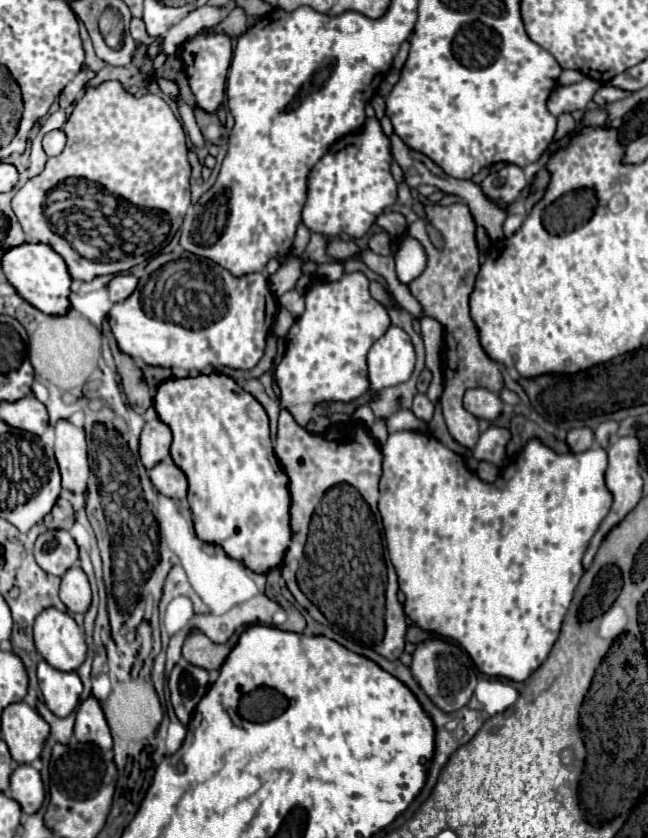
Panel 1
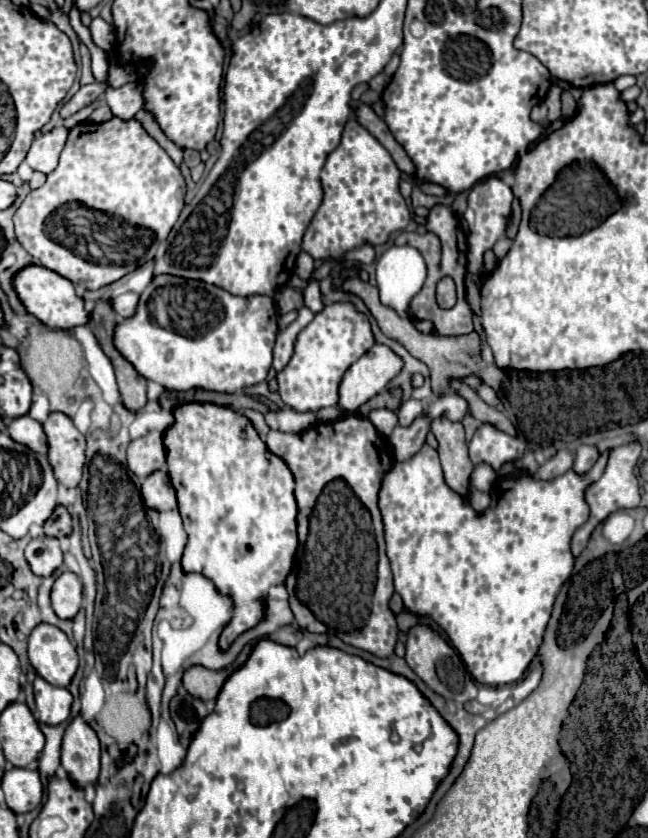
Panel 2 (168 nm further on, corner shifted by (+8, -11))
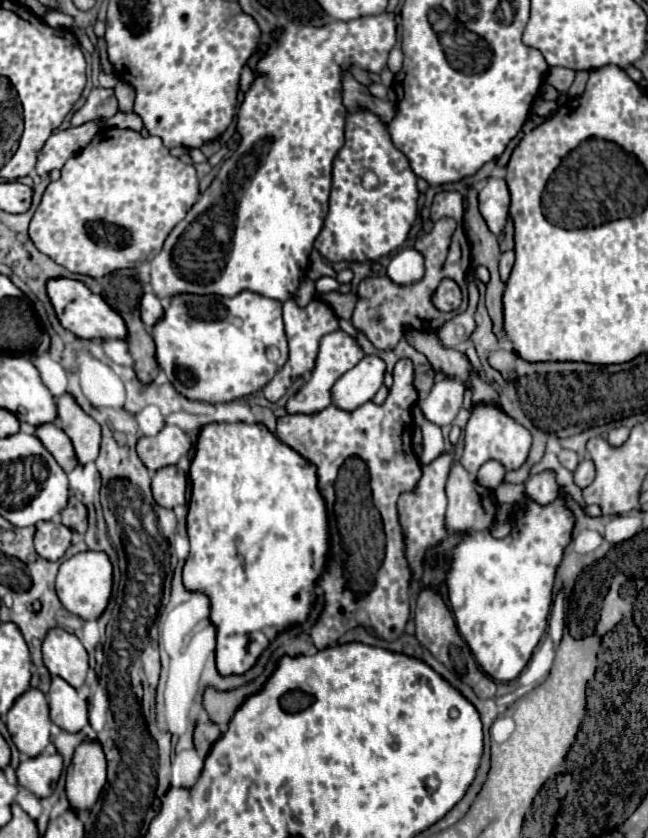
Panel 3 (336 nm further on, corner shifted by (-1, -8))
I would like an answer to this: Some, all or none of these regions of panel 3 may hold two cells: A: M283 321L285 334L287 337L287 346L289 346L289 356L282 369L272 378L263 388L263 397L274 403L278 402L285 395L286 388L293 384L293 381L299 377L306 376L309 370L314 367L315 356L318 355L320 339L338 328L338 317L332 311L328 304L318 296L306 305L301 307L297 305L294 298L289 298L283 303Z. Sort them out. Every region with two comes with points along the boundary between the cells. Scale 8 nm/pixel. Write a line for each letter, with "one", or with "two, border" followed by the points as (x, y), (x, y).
A: one

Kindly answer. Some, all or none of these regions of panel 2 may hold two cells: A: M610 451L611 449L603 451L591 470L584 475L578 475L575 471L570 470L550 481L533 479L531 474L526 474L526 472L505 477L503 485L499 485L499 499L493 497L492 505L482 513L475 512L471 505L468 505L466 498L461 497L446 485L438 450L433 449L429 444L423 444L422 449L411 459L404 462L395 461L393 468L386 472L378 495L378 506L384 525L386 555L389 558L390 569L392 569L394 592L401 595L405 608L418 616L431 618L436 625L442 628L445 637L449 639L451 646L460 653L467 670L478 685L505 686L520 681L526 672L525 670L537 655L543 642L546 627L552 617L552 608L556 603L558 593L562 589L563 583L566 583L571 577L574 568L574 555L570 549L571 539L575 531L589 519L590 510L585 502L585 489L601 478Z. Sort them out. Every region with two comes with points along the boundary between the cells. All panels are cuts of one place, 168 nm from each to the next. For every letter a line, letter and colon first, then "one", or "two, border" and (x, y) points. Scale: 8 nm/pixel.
A: one

